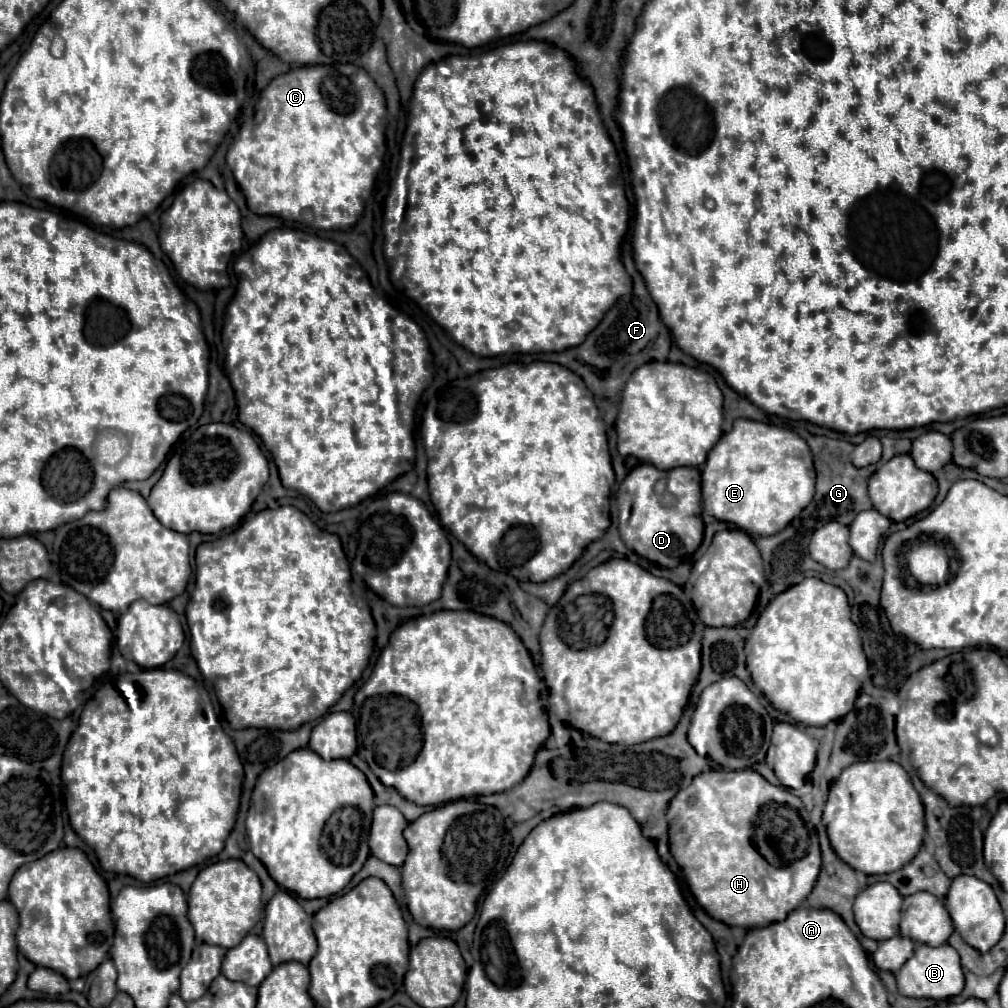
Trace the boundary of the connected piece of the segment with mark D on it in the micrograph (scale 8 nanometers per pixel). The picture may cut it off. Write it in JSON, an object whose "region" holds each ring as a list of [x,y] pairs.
{"region":[[[639,464],[633,468],[620,485],[616,495],[619,508],[619,530],[626,546],[647,561],[675,568],[687,556],[691,556],[703,540],[703,520],[701,520],[701,474],[697,468],[677,468],[677,470],[657,470],[651,464]]]}

